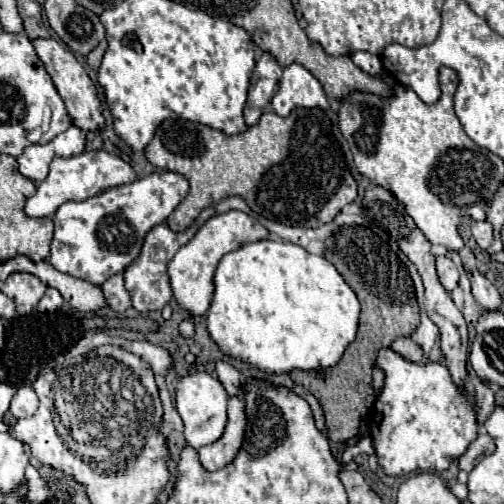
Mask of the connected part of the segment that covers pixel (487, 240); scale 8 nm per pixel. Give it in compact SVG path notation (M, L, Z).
M474 222L474 224L472 224L472 236L474 236L476 244L478 244L482 250L486 250L486 248L492 244L492 240L494 240L494 236L492 236L492 226L490 226L488 222Z

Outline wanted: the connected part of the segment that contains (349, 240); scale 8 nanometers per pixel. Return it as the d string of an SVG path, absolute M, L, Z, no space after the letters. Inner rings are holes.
M344 226L338 228L326 240L324 258L334 264L334 268L350 282L354 294L362 302L362 314L358 322L358 338L346 348L346 354L338 362L338 366L326 370L292 370L290 378L304 386L310 394L314 394L326 416L328 438L334 442L346 442L358 434L360 416L366 414L374 400L376 392L372 386L372 364L382 346L392 344L398 336L406 336L418 328L420 312L418 302L414 302L414 282L406 264L398 260L398 256L390 250L388 242L380 240L366 226ZM398 276L398 282L396 282ZM382 328L384 328L384 344L382 344Z

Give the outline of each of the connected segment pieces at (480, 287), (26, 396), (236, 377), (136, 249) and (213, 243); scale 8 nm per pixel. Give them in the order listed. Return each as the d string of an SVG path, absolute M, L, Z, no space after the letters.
M472 270L472 272L470 272L470 284L472 284L472 296L476 298L476 302L478 302L484 310L500 308L502 298L500 298L498 290L492 286L490 280L486 280L482 274L478 274L478 270Z
M30 386L18 388L16 396L10 402L10 412L14 418L28 418L38 410L38 396Z
M218 360L216 362L216 374L218 374L218 380L224 384L224 388L228 390L230 396L242 396L242 390L240 390L242 378L240 378L240 372L232 364Z
M154 172L146 178L134 180L132 184L116 186L100 196L88 198L84 202L66 202L56 210L54 216L54 238L50 244L50 264L58 272L66 272L74 278L88 280L92 284L102 284L112 274L118 274L130 266L130 262L140 254L144 236L156 224L162 224L172 210L180 204L180 200L188 192L188 182L184 176L174 172Z
M230 210L224 214L216 214L212 216L196 234L194 238L184 244L176 256L170 260L168 264L168 276L170 276L170 288L174 294L174 300L178 302L178 306L188 312L188 316L196 318L196 316L204 316L206 310L210 308L210 300L212 300L212 292L214 292L214 270L220 262L220 258L232 250L242 248L248 242L256 242L268 236L268 230L264 226L258 224L258 220L254 220L252 216L238 212L238 210Z

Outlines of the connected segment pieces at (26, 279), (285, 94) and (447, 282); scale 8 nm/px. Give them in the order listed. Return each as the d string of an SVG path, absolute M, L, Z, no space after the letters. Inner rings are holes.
M14 272L4 282L4 294L14 300L18 314L30 314L40 302L44 292L46 292L46 284L34 274L26 274L26 272Z
M300 64L284 68L280 88L272 98L272 108L278 116L288 116L296 106L300 108L328 108L328 98L320 82Z
M438 256L436 258L436 270L438 270L438 278L442 282L442 286L452 292L458 286L458 270L454 266L454 262L446 256Z

